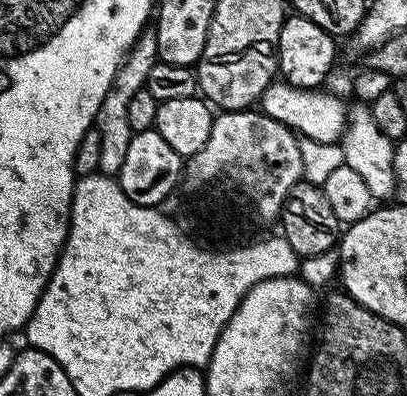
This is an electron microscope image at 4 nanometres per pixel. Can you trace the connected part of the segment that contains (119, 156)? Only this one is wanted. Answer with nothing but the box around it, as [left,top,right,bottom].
[94,28,159,175]

